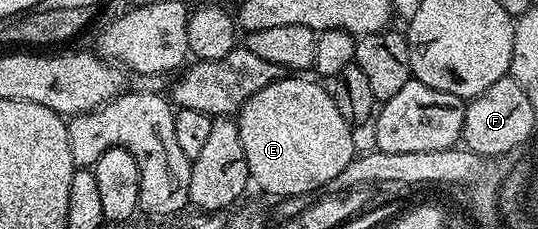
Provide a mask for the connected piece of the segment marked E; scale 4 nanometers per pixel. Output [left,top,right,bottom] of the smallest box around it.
[237,76,356,198]

